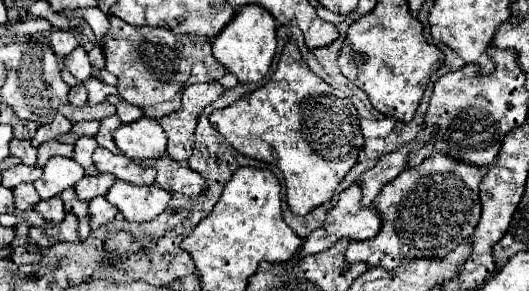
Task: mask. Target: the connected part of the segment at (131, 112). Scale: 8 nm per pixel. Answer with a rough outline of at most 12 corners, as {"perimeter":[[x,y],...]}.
{"perimeter":[[119,94],[109,96],[123,124],[143,116],[143,108],[131,106]]}

